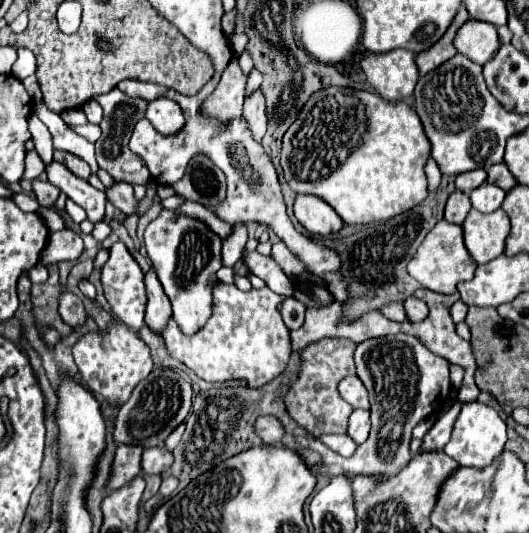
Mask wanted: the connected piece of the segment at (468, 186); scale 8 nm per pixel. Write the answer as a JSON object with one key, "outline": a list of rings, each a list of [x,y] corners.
{"outline":[[[475,169],[475,171],[461,173],[461,175],[455,179],[455,185],[457,185],[459,191],[471,193],[471,191],[477,189],[481,183],[485,183],[485,179],[487,179],[487,171],[485,171],[485,169]]]}

